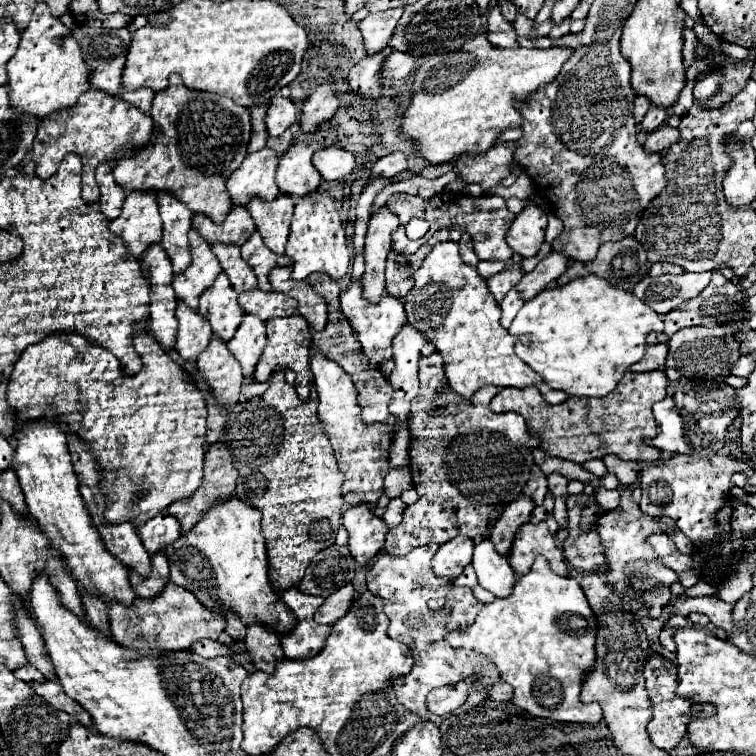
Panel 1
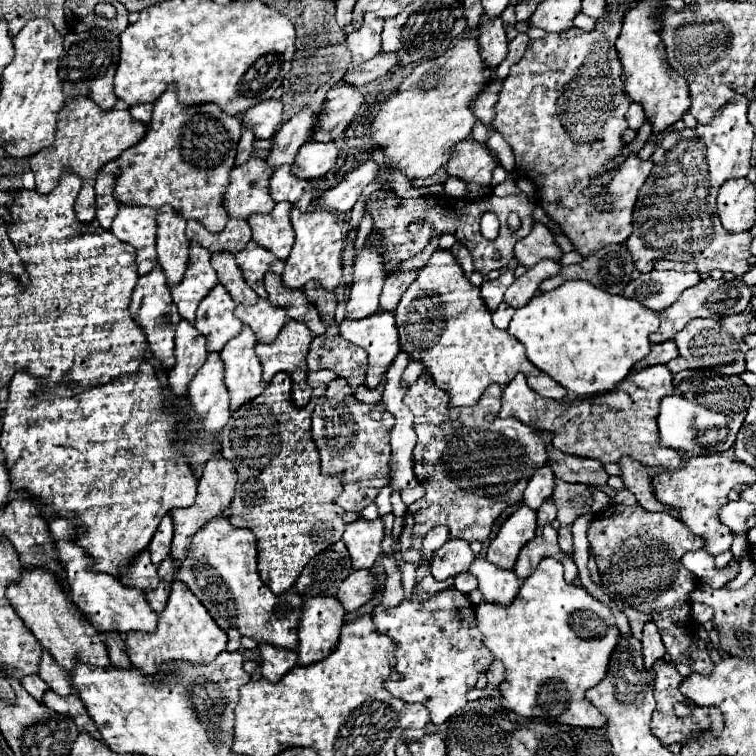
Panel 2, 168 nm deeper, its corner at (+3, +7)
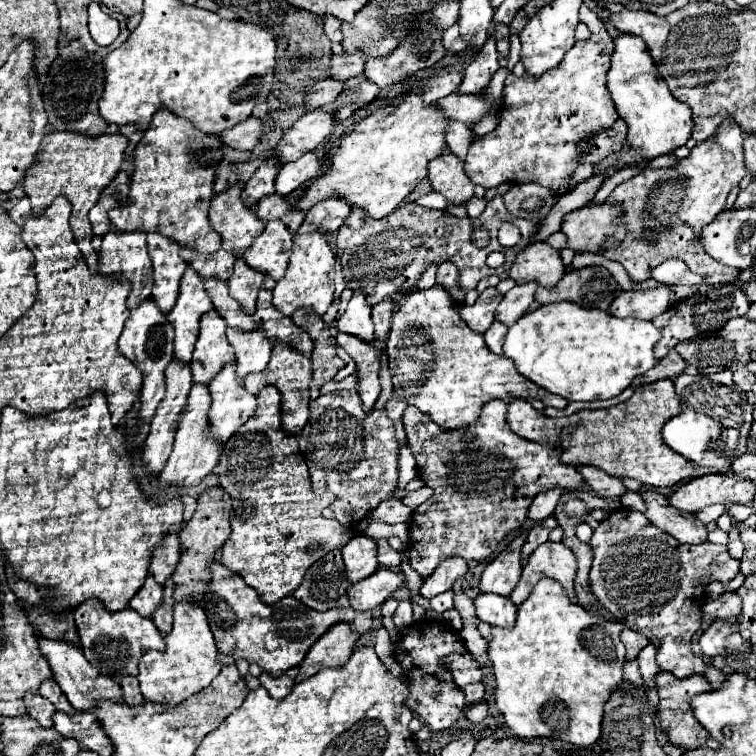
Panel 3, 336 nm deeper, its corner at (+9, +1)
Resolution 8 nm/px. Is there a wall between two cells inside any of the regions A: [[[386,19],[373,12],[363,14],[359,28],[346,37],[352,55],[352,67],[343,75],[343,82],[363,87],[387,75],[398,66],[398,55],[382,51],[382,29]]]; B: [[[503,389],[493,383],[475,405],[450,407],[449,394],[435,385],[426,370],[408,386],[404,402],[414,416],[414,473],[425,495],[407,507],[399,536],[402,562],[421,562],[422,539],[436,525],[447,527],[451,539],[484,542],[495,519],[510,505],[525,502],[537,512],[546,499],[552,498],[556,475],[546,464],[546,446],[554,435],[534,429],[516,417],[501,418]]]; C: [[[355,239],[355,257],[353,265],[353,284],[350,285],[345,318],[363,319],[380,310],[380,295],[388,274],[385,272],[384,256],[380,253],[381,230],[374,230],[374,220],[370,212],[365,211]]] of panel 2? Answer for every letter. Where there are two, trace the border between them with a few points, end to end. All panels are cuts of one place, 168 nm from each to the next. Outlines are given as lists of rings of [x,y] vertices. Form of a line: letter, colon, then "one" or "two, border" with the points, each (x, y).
A: two, border (381, 49), (371, 58), (353, 65)
B: two, border (545, 464), (539, 466), (528, 479), (522, 493), (523, 501)
C: two, border (373, 229), (367, 235), (355, 257)

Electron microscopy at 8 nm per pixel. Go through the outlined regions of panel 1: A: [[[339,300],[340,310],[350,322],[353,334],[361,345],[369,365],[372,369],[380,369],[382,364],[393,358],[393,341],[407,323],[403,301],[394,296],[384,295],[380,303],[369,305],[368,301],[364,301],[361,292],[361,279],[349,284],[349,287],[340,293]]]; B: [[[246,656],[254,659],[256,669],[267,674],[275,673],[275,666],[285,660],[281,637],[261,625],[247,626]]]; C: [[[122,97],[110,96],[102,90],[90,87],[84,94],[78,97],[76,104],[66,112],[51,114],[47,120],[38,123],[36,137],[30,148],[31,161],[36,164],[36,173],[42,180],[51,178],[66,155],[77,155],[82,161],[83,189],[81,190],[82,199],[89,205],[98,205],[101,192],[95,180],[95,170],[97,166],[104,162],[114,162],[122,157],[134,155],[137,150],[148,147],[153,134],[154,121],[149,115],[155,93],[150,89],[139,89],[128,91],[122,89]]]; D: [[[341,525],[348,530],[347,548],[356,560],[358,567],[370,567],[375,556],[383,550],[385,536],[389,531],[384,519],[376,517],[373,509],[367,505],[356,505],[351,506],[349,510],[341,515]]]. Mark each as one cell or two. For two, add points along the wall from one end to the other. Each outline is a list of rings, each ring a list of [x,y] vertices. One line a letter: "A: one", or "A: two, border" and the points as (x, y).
A: one
B: one
C: two, border (120, 99), (124, 99), (143, 113), (148, 114)
D: one

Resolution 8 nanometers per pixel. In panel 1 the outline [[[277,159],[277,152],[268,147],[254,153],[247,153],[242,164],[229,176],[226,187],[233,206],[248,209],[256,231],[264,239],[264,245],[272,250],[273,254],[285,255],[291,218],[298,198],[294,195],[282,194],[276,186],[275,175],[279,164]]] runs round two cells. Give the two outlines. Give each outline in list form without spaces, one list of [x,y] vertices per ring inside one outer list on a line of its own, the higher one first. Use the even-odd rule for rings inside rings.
[[[268,147],[261,148],[254,153],[247,153],[242,164],[232,172],[226,181],[227,192],[233,206],[246,207],[252,199],[270,202],[281,194],[275,181],[277,165],[279,164],[277,159],[277,152]]]
[[[281,193],[270,202],[252,199],[245,207],[252,216],[256,231],[264,239],[264,245],[273,254],[285,255],[291,218],[297,201],[298,198],[294,195]]]

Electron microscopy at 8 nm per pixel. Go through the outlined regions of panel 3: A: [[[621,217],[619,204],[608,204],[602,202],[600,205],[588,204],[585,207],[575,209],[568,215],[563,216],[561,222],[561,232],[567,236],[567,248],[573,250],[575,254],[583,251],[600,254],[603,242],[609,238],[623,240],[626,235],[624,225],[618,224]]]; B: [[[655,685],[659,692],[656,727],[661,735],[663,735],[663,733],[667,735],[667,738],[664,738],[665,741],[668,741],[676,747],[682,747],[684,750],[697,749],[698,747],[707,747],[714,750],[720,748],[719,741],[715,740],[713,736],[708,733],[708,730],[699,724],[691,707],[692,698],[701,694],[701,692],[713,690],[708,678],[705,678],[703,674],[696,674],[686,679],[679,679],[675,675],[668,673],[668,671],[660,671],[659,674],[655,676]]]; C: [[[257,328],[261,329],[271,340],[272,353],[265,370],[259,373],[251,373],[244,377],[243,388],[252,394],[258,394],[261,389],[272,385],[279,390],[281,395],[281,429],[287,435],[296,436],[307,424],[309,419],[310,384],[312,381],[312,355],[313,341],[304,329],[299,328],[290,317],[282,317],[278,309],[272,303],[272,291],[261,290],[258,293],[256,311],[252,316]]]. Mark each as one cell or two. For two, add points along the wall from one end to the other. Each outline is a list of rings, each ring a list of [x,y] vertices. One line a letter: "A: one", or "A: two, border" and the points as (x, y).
A: one
B: one
C: two, border (273, 343), (283, 342), (288, 344), (309, 358)

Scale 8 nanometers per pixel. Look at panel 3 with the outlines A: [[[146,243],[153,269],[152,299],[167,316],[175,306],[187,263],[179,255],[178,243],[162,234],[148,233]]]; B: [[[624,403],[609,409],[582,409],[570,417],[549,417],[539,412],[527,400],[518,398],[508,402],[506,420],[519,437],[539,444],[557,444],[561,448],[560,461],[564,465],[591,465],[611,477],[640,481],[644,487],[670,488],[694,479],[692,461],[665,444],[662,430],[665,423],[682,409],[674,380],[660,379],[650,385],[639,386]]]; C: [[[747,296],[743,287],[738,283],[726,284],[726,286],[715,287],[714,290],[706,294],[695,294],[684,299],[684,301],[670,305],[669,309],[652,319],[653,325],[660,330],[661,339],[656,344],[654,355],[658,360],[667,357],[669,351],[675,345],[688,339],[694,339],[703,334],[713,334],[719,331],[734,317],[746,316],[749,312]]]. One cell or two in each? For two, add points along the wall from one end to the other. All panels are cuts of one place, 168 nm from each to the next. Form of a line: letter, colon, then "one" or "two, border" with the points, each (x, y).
A: one
B: one
C: one

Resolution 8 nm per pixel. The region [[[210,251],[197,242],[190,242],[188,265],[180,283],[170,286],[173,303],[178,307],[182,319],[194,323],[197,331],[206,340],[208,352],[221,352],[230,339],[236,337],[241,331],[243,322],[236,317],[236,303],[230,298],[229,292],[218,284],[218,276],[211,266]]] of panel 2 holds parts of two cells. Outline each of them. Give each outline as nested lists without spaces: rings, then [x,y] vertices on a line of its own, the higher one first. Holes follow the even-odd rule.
[[[190,242],[190,252],[188,258],[188,265],[183,274],[180,283],[170,286],[170,293],[173,298],[173,303],[178,307],[178,313],[181,314],[182,319],[195,322],[196,309],[199,306],[201,299],[205,298],[218,284],[218,276],[213,266],[211,266],[210,251],[205,247],[199,245],[197,242]]]
[[[220,284],[199,302],[194,325],[205,337],[208,352],[221,352],[245,325],[236,317],[235,309],[236,303]]]

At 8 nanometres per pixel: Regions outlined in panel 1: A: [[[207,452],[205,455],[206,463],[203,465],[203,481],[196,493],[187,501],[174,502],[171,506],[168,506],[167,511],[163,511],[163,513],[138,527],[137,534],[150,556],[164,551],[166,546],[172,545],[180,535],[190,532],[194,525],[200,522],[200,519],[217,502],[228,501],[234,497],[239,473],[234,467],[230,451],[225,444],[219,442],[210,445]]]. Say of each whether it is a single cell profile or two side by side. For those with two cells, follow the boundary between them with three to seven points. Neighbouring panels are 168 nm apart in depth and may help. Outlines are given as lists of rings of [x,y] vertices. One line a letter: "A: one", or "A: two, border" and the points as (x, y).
A: two, border (166, 512), (179, 524), (181, 534)

